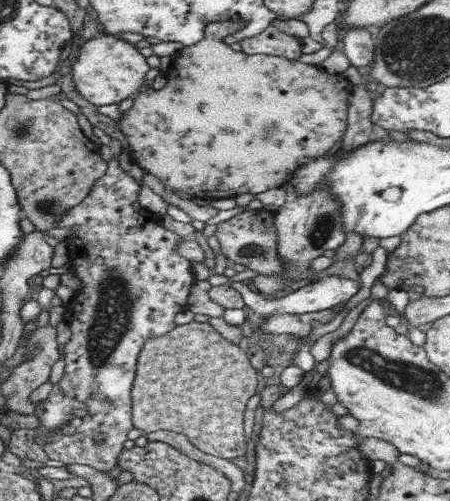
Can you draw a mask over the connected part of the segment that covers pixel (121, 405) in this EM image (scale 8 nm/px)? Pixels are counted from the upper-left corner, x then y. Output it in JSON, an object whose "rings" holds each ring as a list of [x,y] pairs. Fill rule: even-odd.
{"rings":[[[114,157],[110,161],[110,168],[105,177],[97,183],[89,197],[81,204],[73,207],[58,223],[58,228],[72,230],[72,235],[85,241],[87,251],[103,251],[99,253],[87,253],[87,265],[73,262],[71,272],[80,278],[84,287],[75,294],[69,308],[71,324],[67,331],[71,334],[70,342],[64,348],[64,361],[67,363],[65,374],[59,382],[62,391],[69,391],[71,397],[75,397],[79,403],[87,405],[83,413],[87,413],[84,419],[83,431],[87,435],[57,434],[51,432],[53,423],[57,426],[68,422],[69,418],[81,418],[81,415],[73,415],[69,406],[61,404],[58,400],[43,405],[42,413],[38,414],[40,426],[37,428],[39,441],[44,443],[45,450],[49,452],[51,459],[71,463],[80,463],[97,468],[99,471],[115,469],[121,463],[121,456],[125,451],[125,445],[129,441],[131,429],[136,427],[134,419],[133,388],[135,388],[138,376],[138,364],[141,354],[147,349],[148,342],[154,337],[163,337],[177,329],[177,315],[190,309],[193,289],[199,283],[193,265],[187,256],[181,254],[180,246],[184,243],[184,237],[175,230],[162,225],[163,215],[137,209],[135,201],[140,201],[142,184],[121,167],[121,161]],[[109,253],[115,253],[115,261],[127,261],[127,263],[97,263],[99,257],[105,259]]]}

